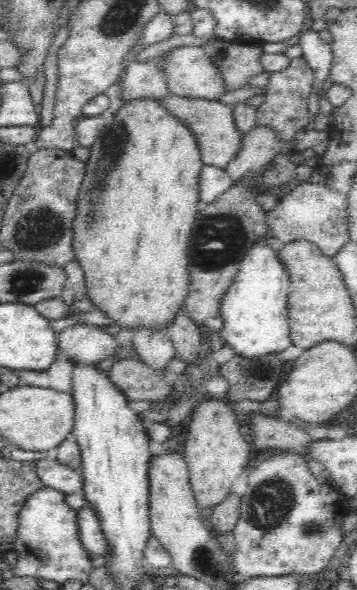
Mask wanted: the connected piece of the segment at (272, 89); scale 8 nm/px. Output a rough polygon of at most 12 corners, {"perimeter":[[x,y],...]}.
{"perimeter":[[303,57],[269,72],[256,127],[289,144],[309,126],[314,72]]}

